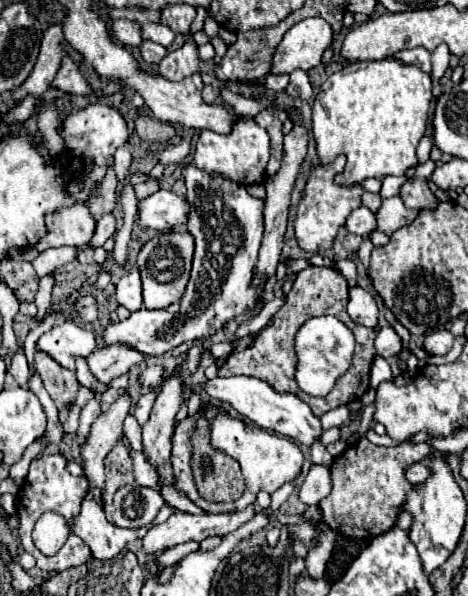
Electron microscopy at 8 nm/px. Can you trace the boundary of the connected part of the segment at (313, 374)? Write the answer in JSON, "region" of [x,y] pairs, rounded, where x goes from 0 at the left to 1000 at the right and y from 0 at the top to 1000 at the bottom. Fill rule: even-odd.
{"region":[[[688,529],[658,535],[632,562],[632,596],[637,596],[632,639],[641,653],[675,666],[697,663],[718,643],[718,636],[748,616],[752,592],[756,592],[756,562],[722,532]],[[688,559],[697,559],[697,565],[688,565]]]}

